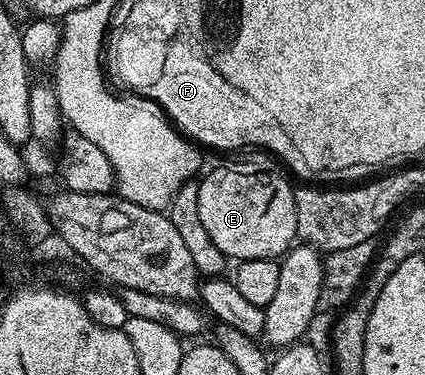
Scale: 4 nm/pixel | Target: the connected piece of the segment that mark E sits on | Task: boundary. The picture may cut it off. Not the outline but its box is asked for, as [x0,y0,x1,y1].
[199,167,298,262]

